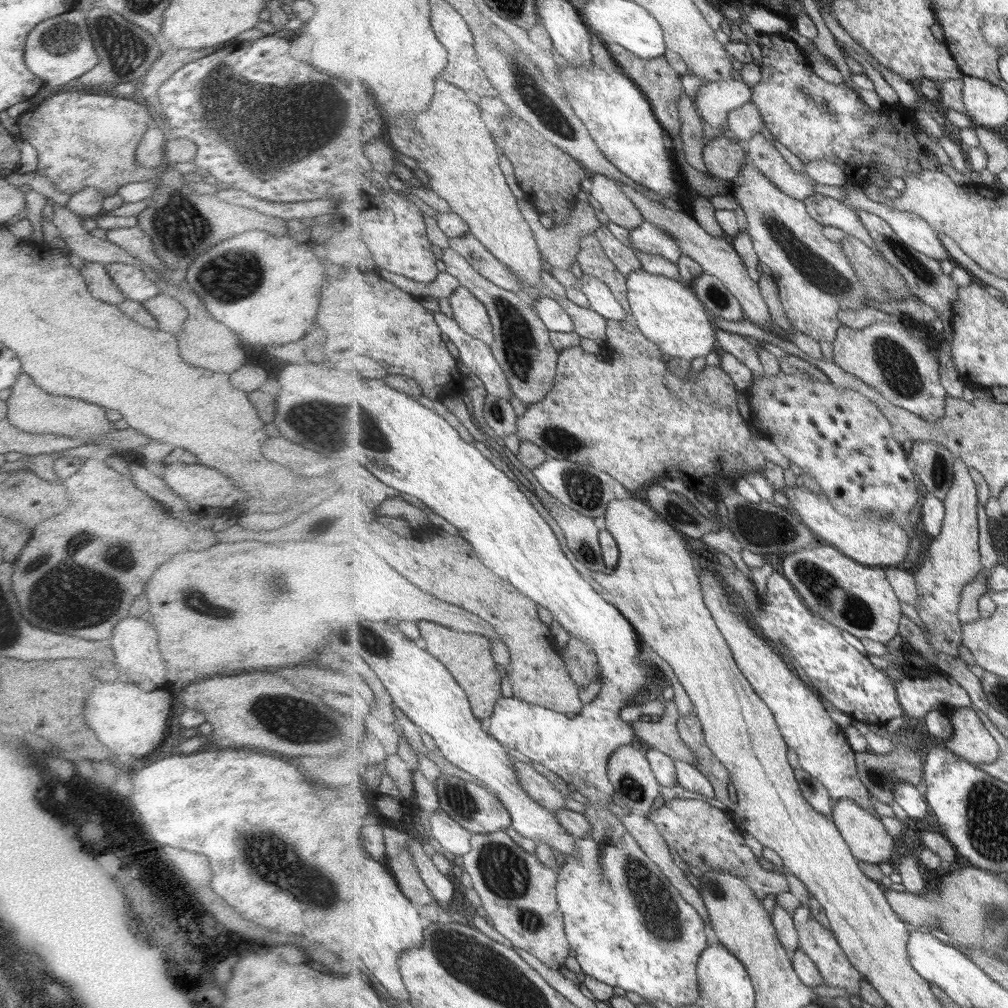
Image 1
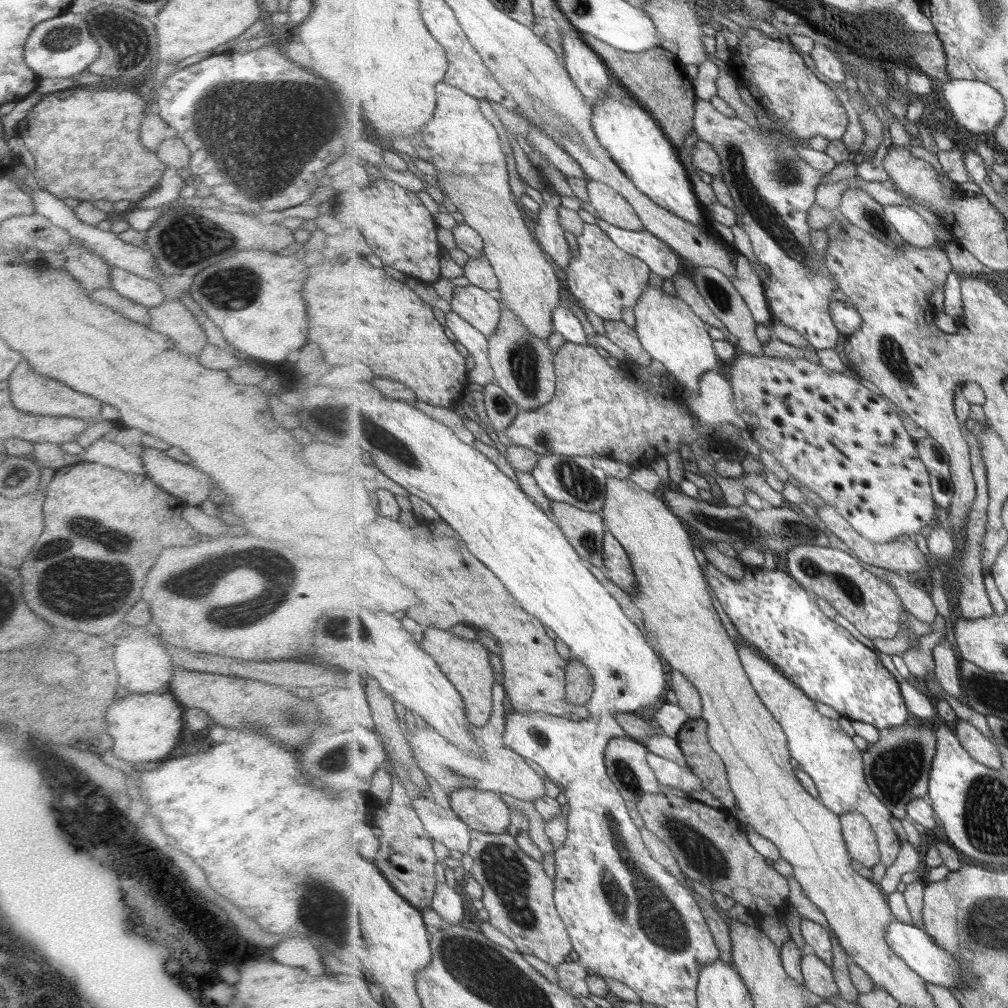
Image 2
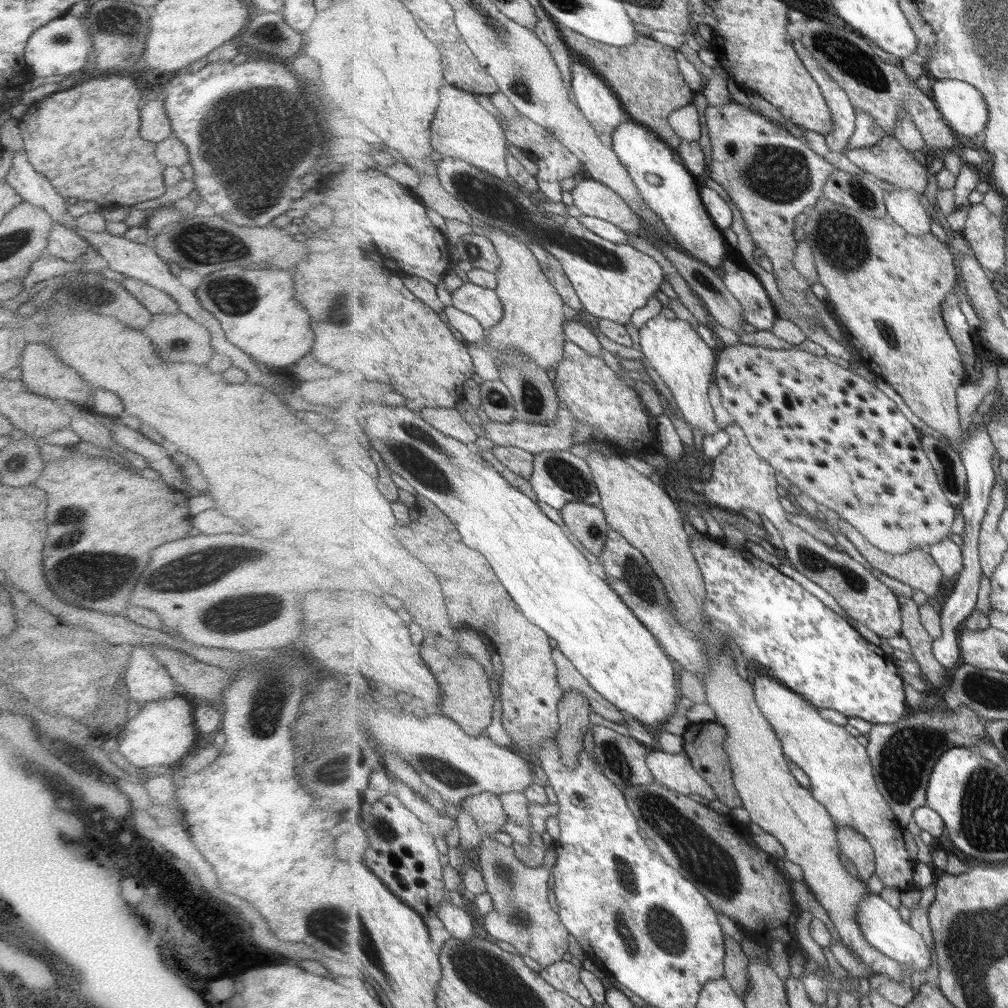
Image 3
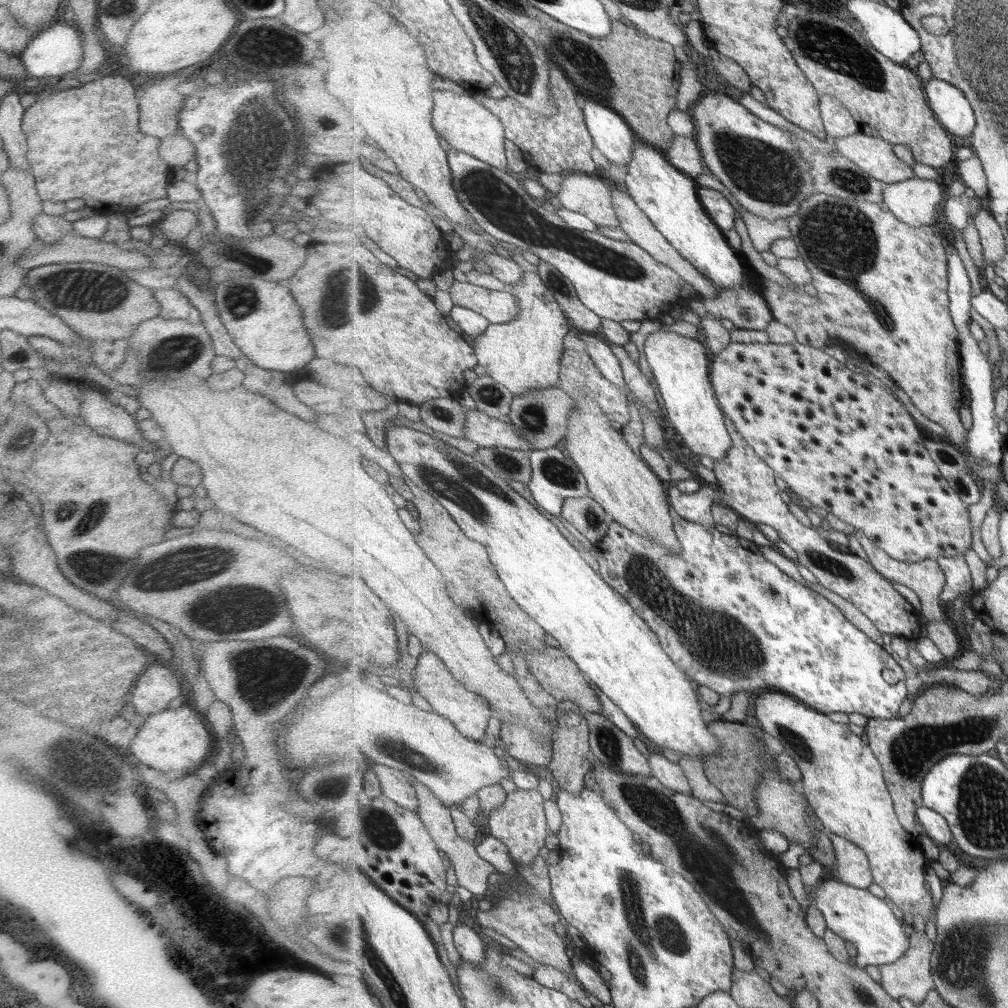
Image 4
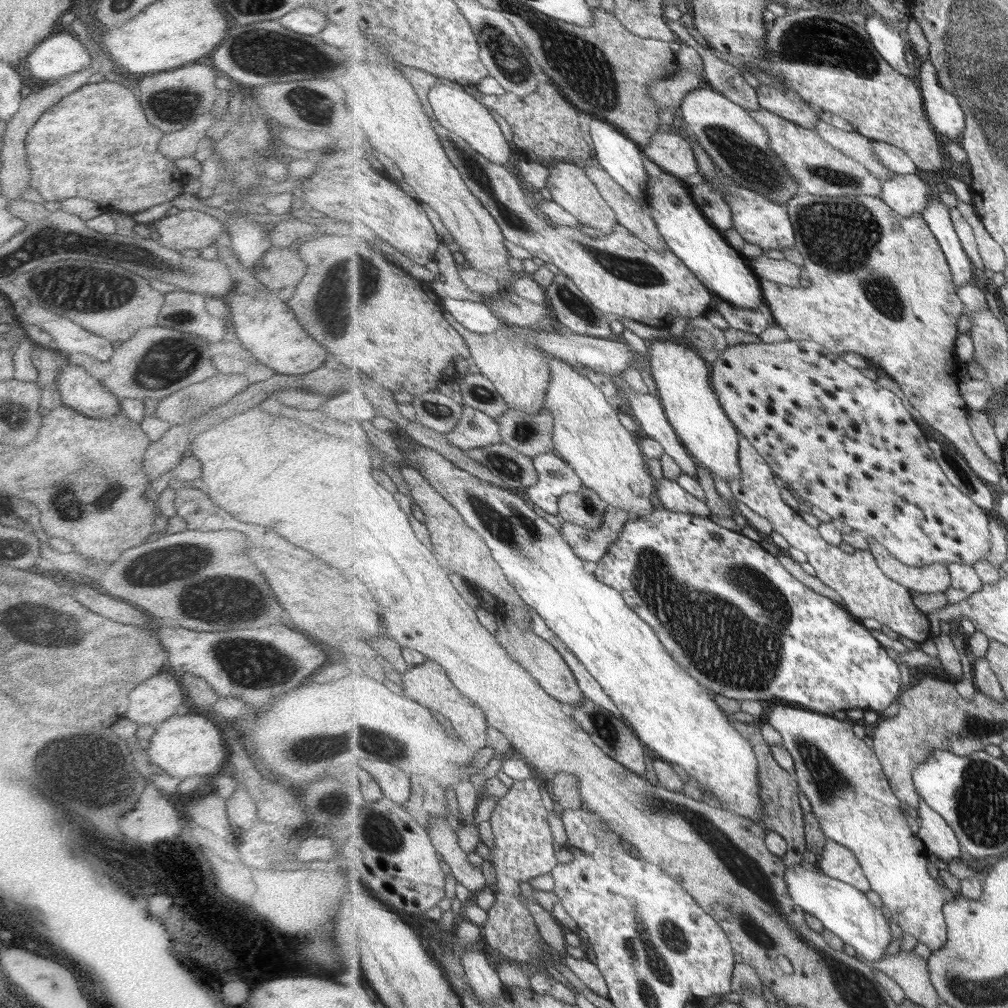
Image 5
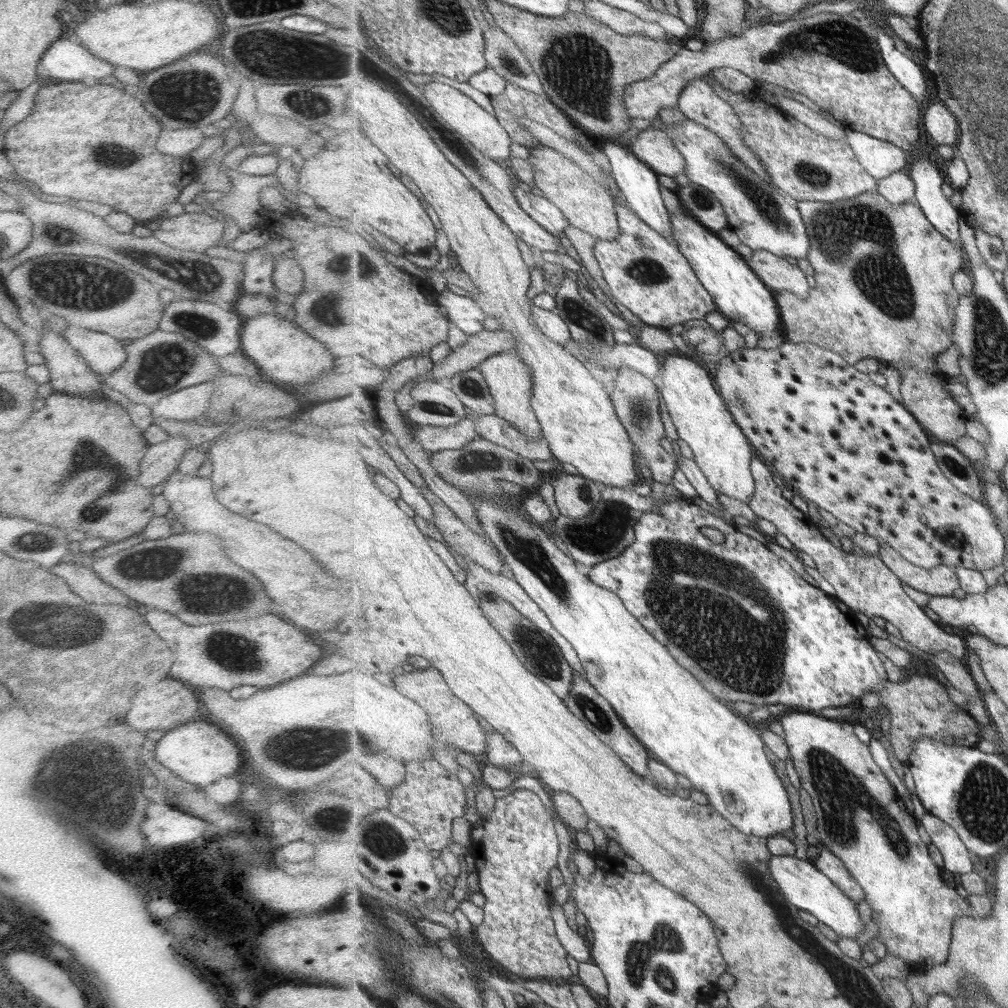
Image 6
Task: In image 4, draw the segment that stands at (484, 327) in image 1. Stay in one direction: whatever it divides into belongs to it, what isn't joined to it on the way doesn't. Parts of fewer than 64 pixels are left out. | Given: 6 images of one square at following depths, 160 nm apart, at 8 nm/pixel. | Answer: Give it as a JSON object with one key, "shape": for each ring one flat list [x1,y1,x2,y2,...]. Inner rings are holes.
{"shape":[[454,281,449,289,453,304,481,313,490,324,505,324,516,319,519,305,516,296,506,289,498,291,473,283]]}

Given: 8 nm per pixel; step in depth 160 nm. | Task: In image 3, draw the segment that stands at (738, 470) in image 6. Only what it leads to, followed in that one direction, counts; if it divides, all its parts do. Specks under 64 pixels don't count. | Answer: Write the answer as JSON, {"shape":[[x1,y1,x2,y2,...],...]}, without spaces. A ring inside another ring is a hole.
{"shape":[[659,313,655,318,640,328,639,347,646,354,646,363,654,367,662,380,671,390,678,409,688,421,691,428,703,431,703,436,709,436,717,430,717,421,709,392,715,382,718,356,711,350,694,325,675,317,669,319]]}

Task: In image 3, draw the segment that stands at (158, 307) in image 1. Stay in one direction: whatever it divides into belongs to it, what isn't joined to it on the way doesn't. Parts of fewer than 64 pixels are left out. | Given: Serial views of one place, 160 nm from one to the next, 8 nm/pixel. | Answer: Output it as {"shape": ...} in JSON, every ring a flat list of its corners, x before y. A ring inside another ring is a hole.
{"shape":[[181,311,152,314,149,324,141,329,141,332,156,346,156,353,159,356,167,356,171,362,205,364,214,353,210,347,209,331]]}

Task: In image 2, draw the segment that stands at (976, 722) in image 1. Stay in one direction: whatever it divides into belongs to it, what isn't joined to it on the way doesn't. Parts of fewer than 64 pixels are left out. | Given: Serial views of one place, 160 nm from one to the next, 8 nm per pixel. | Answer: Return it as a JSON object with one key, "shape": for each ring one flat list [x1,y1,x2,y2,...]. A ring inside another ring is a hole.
{"shape":[[959,720,955,732,963,748,975,760,988,765,989,768,1002,770,1003,763,1000,750,995,748,995,744,979,728,975,728,971,722]]}

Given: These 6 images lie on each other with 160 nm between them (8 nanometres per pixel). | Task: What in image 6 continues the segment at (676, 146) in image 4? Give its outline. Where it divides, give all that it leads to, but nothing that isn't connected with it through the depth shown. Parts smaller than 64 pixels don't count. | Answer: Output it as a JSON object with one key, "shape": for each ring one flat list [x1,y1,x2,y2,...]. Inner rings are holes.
{"shape":[[652,128,643,131,628,146,655,173,667,177,685,174,687,161,683,153,675,148,675,142,669,138,667,132]]}

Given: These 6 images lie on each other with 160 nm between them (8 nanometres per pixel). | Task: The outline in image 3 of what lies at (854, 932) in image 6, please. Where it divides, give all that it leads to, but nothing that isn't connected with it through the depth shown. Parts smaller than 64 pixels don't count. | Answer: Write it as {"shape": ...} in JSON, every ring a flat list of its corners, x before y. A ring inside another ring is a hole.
{"shape":[[867,894,860,904,858,921,868,941,887,956,898,960,902,965,916,966,927,970,933,964,933,954,924,936,912,927,910,921,903,921,899,910,889,906,879,895]]}

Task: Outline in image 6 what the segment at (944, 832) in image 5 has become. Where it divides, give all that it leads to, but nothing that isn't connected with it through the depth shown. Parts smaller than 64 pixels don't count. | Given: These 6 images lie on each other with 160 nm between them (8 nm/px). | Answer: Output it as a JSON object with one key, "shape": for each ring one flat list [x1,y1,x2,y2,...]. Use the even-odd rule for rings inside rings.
{"shape":[[929,812,922,817,921,823,931,836,932,844,938,848,944,858,943,869,959,875,973,872,971,851,950,824]]}

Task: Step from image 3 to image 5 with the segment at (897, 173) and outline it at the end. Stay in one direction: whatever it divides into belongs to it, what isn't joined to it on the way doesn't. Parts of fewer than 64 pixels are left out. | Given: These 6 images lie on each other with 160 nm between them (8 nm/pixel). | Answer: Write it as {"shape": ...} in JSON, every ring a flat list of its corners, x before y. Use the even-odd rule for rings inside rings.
{"shape":[[821,120,817,123,814,131,834,148,863,164,882,182,895,178,895,172,885,168,885,164,881,162,879,155,873,150,873,141,869,142,869,139,859,134,859,132,843,131]]}

